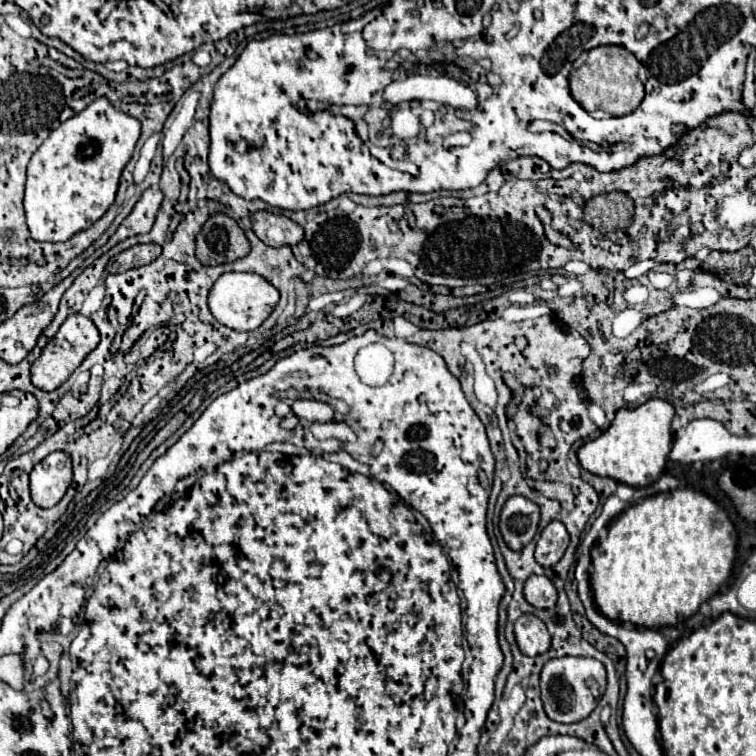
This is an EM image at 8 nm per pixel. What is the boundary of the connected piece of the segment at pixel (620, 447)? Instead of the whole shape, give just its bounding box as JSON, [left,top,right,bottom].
[577,398,673,488]

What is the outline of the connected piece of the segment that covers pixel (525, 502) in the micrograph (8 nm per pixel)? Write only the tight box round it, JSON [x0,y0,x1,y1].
[499,496,539,550]

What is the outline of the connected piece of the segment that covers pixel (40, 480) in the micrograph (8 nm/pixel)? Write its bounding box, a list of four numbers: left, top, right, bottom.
[31,452,71,508]

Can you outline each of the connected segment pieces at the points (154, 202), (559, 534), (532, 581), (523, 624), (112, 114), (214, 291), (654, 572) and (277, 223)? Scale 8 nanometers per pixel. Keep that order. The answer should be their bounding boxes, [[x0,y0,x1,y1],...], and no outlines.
[[121,186,163,240],[535,522,569,568],[525,576,557,610],[515,614,551,656],[23,98,141,242],[209,272,279,332],[591,488,737,628],[251,212,303,246]]

